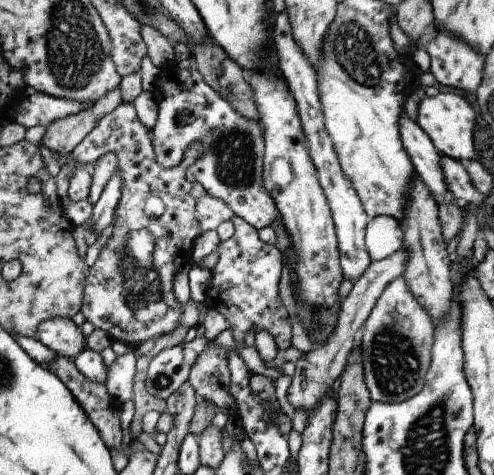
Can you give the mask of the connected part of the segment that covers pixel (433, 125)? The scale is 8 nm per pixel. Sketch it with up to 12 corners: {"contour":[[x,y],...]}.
{"contour":[[452,92],[425,95],[416,122],[442,155],[466,164],[476,114]]}

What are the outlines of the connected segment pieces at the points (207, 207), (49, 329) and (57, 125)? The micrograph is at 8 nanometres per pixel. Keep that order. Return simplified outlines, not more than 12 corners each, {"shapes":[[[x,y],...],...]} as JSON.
{"shapes":[[[207,193],[197,201],[203,232],[236,216],[228,201]],[[58,317],[43,322],[39,339],[60,357],[86,349],[82,327]],[[116,89],[49,124],[42,144],[67,160],[124,102]]]}

